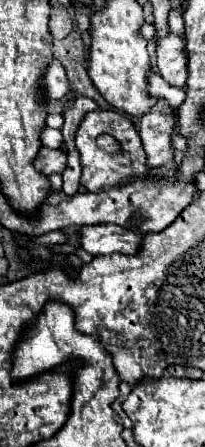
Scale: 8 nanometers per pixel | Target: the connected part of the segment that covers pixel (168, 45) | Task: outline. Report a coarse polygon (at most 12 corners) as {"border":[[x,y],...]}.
{"border":[[176,34],[158,44],[158,70],[182,88],[188,76],[184,40]]}

